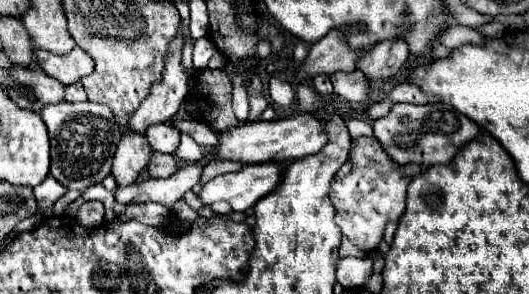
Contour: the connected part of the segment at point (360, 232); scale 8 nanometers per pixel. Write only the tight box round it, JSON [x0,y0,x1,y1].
[330,138,420,258]

